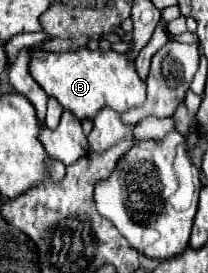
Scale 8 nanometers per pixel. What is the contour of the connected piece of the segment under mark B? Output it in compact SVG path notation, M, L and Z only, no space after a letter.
M79 49L73 53L33 51L29 69L47 95L53 95L61 107L71 109L77 119L93 119L103 107L125 113L131 107L143 105L147 99L147 83L137 75L135 59L127 53L91 49Z

